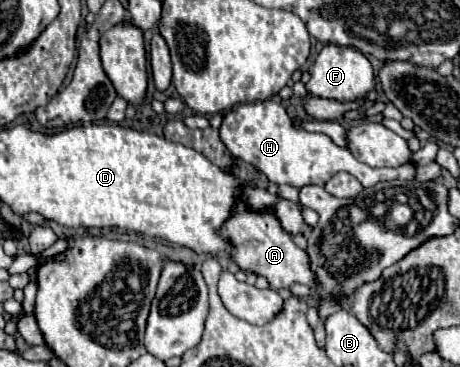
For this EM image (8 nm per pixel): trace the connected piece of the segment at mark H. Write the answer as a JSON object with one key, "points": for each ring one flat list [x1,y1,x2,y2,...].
{"points":[[261,101,261,103,247,103,233,107,229,113,223,115,221,123,221,141,229,149,235,159,255,165,271,183,289,183,293,187,303,187,307,183,325,185,337,171,347,171,359,179,363,187,373,187,379,181,393,181,393,179,413,179,415,165,401,165,401,167,383,167,373,169,353,157,349,149,335,145,323,133,307,133,303,129,295,129,291,125,285,107,277,101]]}

